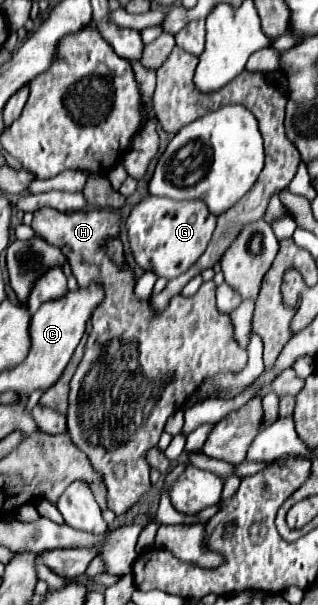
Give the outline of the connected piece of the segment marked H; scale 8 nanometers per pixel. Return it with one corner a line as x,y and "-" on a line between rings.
40,208
40,210
34,212
34,220
32,220
30,226
32,226
34,232
38,232
38,234
40,234
42,238
46,238
50,244
62,248
62,252
68,256
68,262
70,262
70,266
72,266
72,272
74,272
74,276
76,276
80,288
90,288
92,282
104,288
104,300
102,300
102,304
98,304
98,308
94,308
94,312
92,312
92,332
90,332
90,338
88,338
88,342
86,342
84,360
82,360
82,364
78,366
78,370
76,370
76,374
74,374
74,378
72,378
72,382
70,382
68,432
70,432
70,436
72,436
72,442
78,444
78,448
82,448
82,450
88,454
88,458
90,458
92,464
94,464
94,468
102,472
104,482
106,482
106,488
108,488
108,508
110,508
112,512
116,512
116,514
124,514
124,512
132,510
132,508
150,492
150,488
152,488
152,484
150,484
150,466
148,466
148,462
146,462
144,456
146,456
146,450
148,450
152,444
158,442
158,438
160,438
160,434
162,434
162,430
164,430
166,418
168,418
170,414
174,414
174,412
184,404
184,400
186,400
188,396
192,396
192,392
194,392
196,388
202,386
202,382
204,382
206,378
214,378
214,376
218,376
220,372
222,372
222,374
226,374
226,372
238,374
238,372
248,364
248,352
246,352
244,348
240,348
238,340
234,338
234,324
232,324
232,318
230,318
228,314
220,314
220,312
216,310
216,300
214,300
214,288
216,288
216,286
214,286
214,282
204,282
204,284
200,286
200,290
198,290
194,296
190,296
190,298
186,298
186,296
182,296
182,294
174,296
174,298
170,300
168,308
166,308
164,312
160,312
160,314
152,314
152,308
150,308
148,302
140,302
140,300
134,298
134,294
132,294
132,288
134,288
134,274
132,274
132,270
120,270
112,260
108,260
108,256
106,256
104,250
102,250
104,240
106,240
108,236
118,236
118,232
120,232
120,216
118,216
116,212
112,212
112,210
80,210
80,212
72,212
72,214
62,214
62,212
58,212
58,210
54,210
54,208

